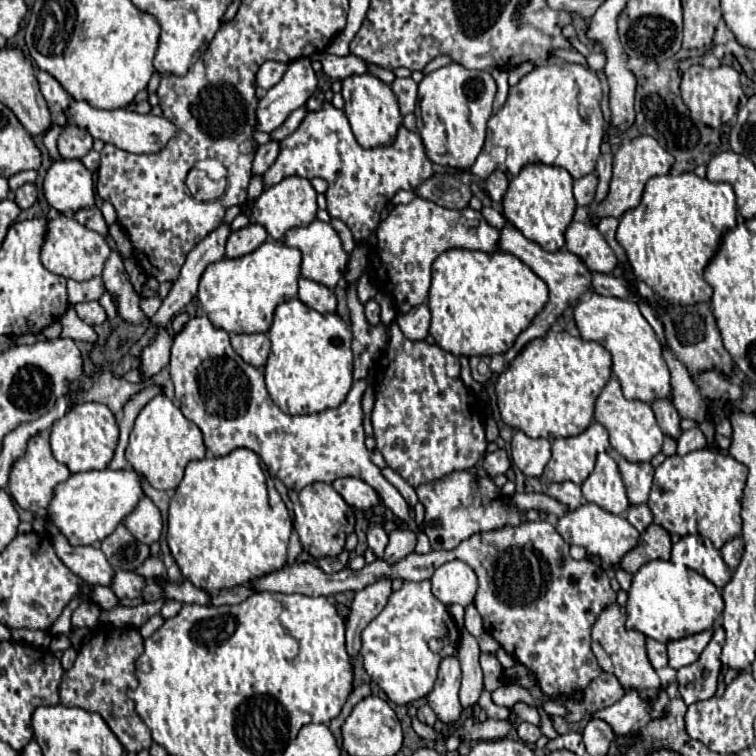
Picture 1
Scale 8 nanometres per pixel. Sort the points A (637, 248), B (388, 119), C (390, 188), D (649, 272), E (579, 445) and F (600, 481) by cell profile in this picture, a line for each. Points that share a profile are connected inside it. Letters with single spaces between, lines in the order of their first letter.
A D
B
C
E
F

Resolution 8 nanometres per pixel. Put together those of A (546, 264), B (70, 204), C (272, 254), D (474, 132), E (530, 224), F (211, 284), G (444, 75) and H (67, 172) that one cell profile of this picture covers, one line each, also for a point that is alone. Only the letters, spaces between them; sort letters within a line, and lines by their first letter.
A
B H
C F
D G
E

